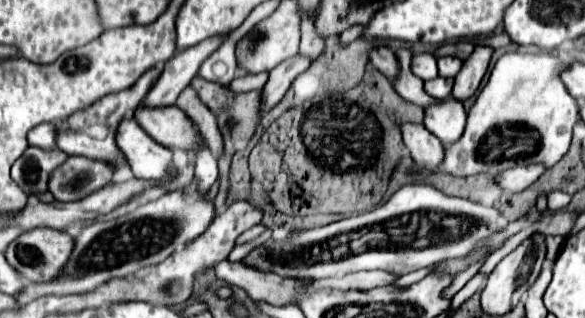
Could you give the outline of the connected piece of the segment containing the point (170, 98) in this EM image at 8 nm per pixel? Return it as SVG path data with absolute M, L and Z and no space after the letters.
M206 39L186 51L176 53L164 63L164 71L142 101L142 107L170 107L176 105L178 95L190 85L202 61L220 47L222 39Z

